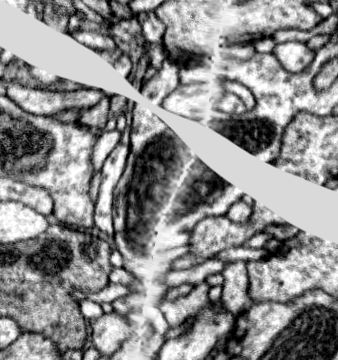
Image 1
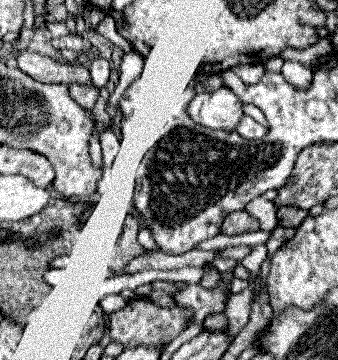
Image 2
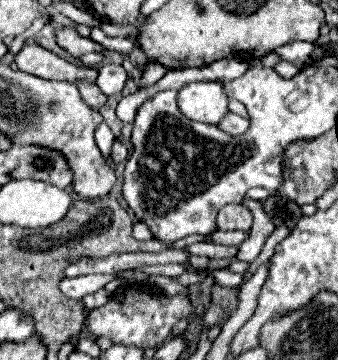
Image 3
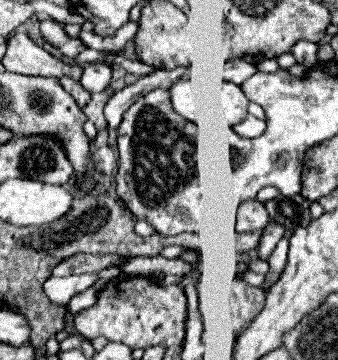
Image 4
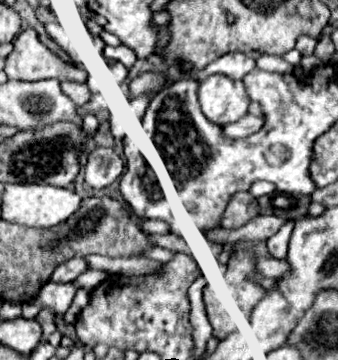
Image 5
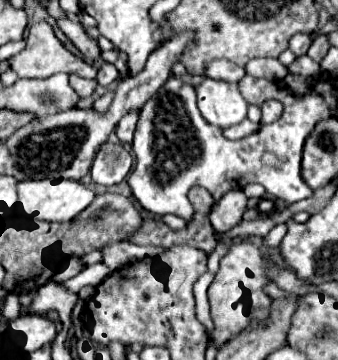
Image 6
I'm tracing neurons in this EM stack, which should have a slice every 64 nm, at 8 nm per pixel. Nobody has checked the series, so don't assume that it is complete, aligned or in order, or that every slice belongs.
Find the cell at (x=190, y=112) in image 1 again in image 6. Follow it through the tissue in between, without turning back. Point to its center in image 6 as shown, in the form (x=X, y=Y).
(x=221, y=103)

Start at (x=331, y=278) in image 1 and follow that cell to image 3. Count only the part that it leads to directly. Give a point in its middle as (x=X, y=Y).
(x=325, y=251)

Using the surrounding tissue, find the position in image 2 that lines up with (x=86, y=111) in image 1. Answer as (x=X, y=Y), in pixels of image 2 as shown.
(x=83, y=92)

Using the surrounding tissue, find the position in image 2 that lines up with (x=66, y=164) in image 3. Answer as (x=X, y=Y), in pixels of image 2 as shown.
(x=54, y=160)

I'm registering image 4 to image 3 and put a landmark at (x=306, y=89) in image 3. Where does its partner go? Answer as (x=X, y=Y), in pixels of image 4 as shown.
(x=316, y=89)

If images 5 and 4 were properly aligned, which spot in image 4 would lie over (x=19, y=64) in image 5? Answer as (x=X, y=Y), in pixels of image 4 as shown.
(x=16, y=59)

